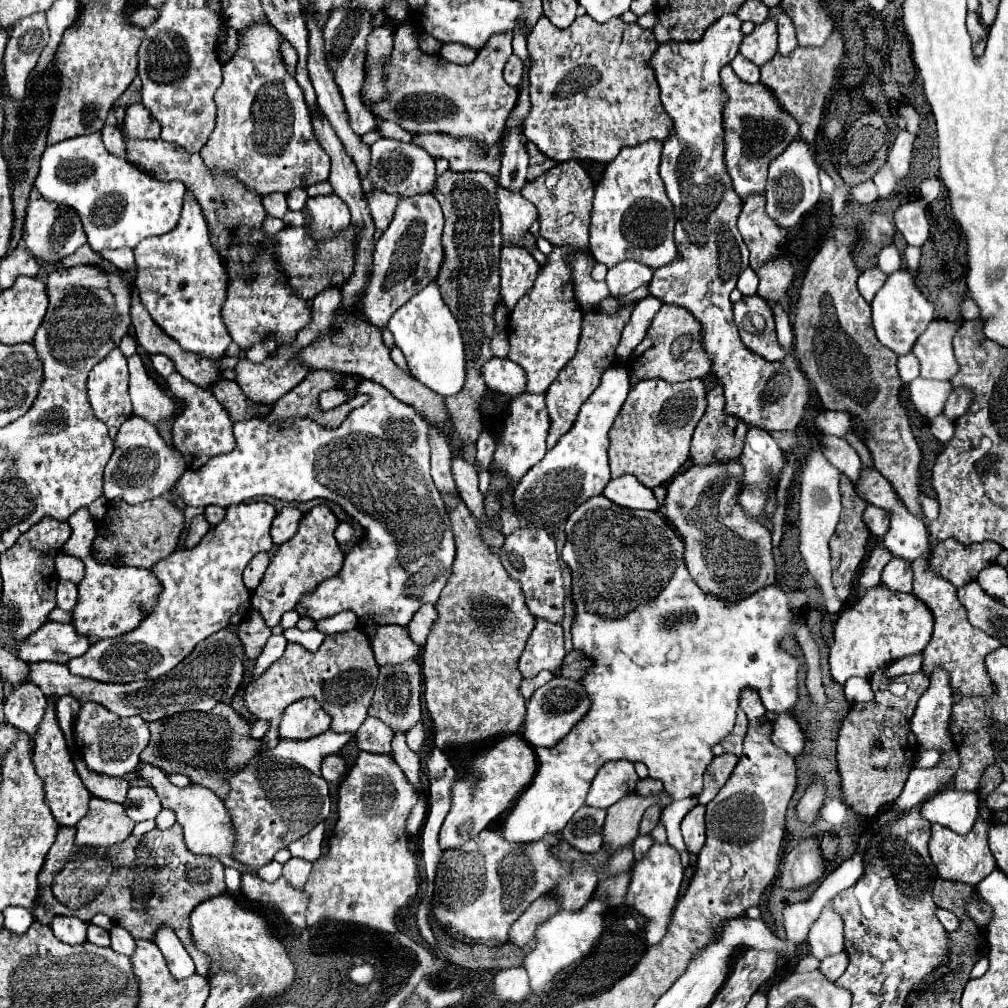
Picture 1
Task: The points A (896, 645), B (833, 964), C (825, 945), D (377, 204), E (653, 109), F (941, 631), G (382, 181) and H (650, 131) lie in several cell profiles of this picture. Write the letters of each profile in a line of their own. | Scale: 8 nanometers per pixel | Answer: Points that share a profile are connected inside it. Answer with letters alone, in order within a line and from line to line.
A
B
C
D
E H
F
G

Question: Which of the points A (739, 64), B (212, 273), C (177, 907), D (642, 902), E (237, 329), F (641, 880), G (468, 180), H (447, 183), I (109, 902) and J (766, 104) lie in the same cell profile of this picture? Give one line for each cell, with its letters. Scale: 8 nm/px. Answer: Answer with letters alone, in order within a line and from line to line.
A
B
C I
D F
E
G H
J

